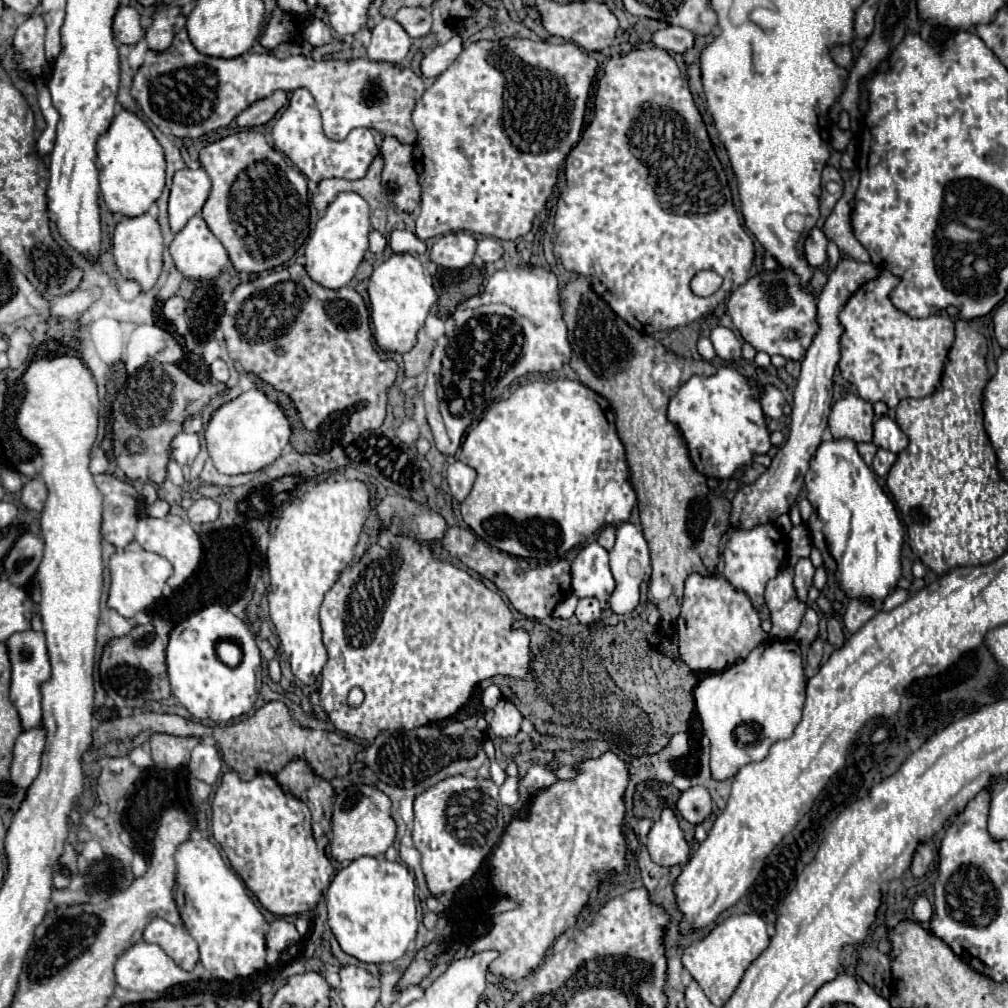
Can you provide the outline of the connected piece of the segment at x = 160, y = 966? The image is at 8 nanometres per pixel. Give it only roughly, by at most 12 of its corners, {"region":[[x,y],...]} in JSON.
{"region":[[136,942],[114,974],[124,990],[162,992],[186,970],[160,946]]}

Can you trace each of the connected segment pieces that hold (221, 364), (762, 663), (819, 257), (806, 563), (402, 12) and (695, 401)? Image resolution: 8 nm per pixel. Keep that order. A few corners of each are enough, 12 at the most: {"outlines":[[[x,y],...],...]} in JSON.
{"outlines":[[[224,360],[210,366],[214,380],[228,380],[228,366]],[[764,642],[694,688],[714,780],[792,736],[798,642]],[[814,226],[804,246],[810,266],[824,264],[826,240],[824,232]],[[810,558],[796,564],[794,588],[800,600],[806,600],[812,586],[814,566]],[[400,8],[394,18],[410,38],[426,36],[432,16],[424,8]],[[692,376],[668,420],[700,474],[730,478],[772,448],[754,382]]]}

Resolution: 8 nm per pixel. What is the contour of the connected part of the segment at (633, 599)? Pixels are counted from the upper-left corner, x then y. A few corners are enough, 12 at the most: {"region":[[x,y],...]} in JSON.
{"region":[[622,522],[610,550],[616,590],[610,608],[632,612],[640,600],[648,542]]}

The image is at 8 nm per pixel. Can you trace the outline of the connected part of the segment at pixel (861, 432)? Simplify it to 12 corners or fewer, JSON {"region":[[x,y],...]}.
{"region":[[848,394],[832,406],[834,440],[872,442],[872,404]]}

